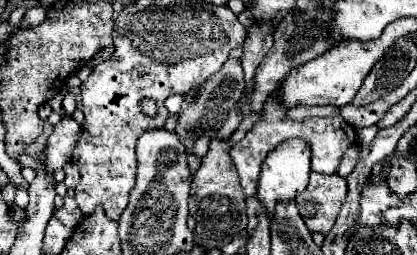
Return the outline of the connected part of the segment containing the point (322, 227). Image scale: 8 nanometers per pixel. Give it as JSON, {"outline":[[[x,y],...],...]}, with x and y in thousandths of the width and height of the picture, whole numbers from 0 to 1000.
{"outline":[[[748,671],[739,733],[710,765],[710,804],[734,890],[748,914],[787,922],[787,906],[801,890],[830,757],[835,725],[825,694],[811,694],[806,678],[772,686]]]}

